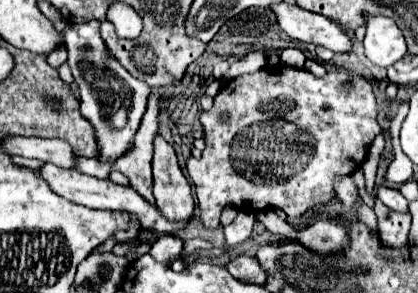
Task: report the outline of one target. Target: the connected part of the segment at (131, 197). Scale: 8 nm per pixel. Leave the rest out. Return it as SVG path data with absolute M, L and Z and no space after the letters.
M43 164L41 168L37 168L37 172L49 184L49 188L55 194L59 194L59 196L63 196L63 198L67 198L75 204L81 204L81 206L87 206L87 208L109 208L109 210L123 210L123 212L139 214L145 230L157 230L157 232L163 232L163 234L173 234L173 232L187 226L187 222L179 222L179 226L171 226L171 222L167 222L163 218L163 214L159 214L159 208L155 204L145 202L131 186L117 186L111 180L99 180L99 178L93 178L93 176L81 174L77 170L59 170L57 166L51 166L51 164Z

